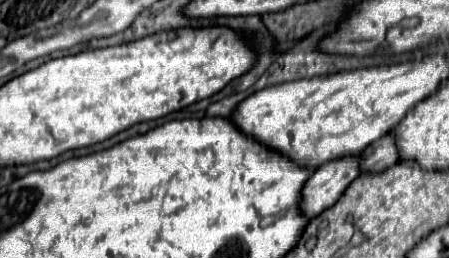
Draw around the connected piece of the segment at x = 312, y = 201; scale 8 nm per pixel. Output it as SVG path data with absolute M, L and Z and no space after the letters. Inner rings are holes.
M347 155L343 159L327 161L315 169L311 179L303 187L301 207L307 217L319 215L327 207L331 207L331 203L335 203L339 195L343 195L347 185L351 185L359 177L357 161L359 155Z

